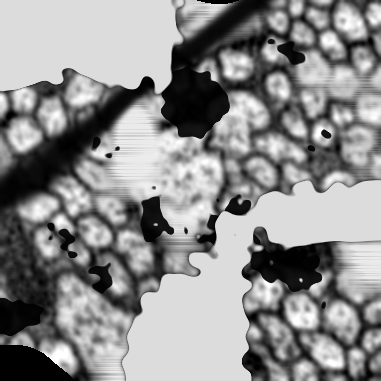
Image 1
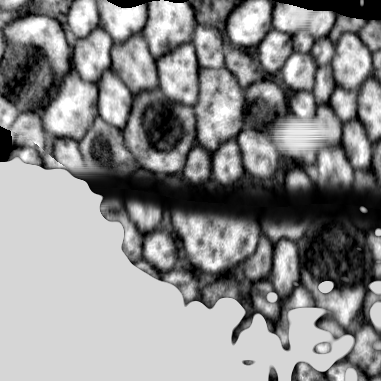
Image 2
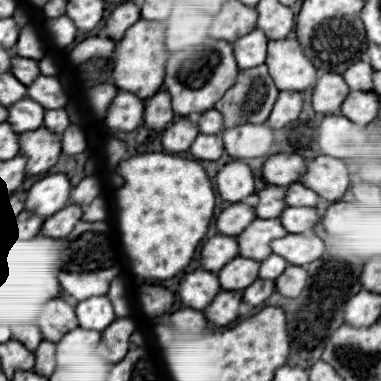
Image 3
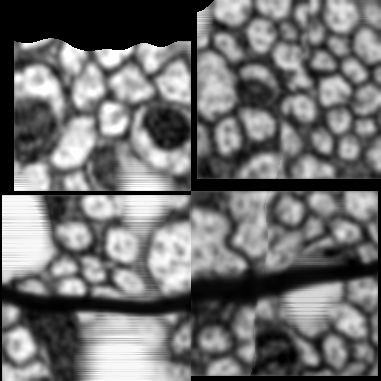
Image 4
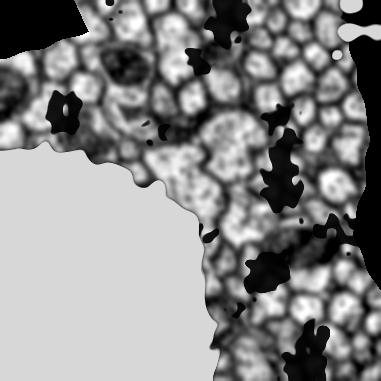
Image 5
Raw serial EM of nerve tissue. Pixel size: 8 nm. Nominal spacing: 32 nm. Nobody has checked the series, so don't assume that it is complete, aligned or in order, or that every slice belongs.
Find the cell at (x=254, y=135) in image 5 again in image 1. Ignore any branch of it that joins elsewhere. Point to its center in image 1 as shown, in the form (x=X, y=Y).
(x=234, y=115)

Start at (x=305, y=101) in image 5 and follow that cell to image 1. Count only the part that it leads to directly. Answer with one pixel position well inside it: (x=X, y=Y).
(x=314, y=101)

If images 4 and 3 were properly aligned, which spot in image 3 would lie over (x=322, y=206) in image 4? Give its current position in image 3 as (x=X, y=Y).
(x=87, y=191)

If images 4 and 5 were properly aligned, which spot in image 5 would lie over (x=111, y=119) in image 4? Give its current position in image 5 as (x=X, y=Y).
(x=82, y=87)

